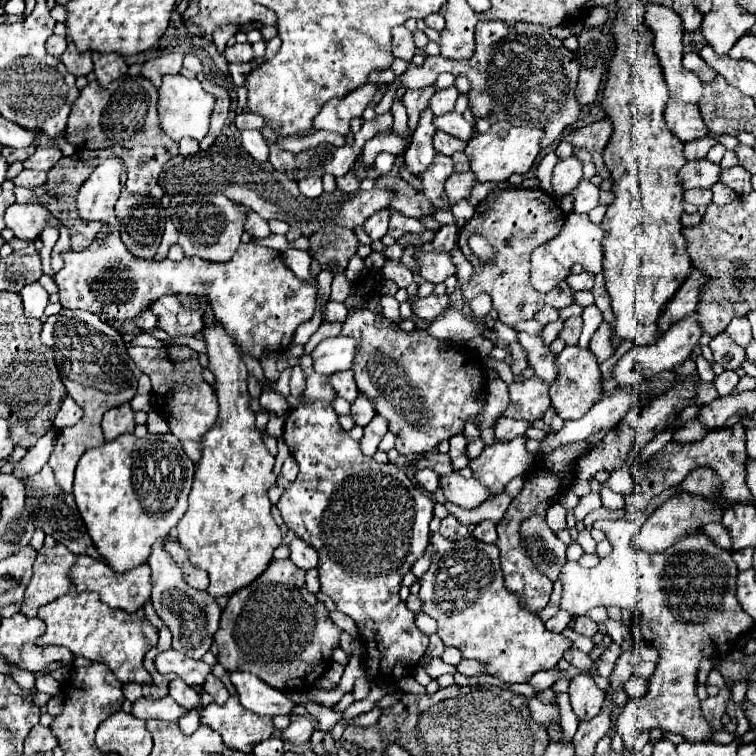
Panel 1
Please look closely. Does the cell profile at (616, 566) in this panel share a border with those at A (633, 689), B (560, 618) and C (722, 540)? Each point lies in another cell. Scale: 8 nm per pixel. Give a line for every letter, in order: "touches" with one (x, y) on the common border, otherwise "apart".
A: touches (642, 695)
B: touches (567, 610)
C: touches (714, 541)

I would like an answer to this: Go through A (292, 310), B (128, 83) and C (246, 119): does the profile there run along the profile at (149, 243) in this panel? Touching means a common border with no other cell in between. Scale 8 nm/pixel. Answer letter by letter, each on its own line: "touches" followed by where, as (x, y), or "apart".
A: touches (126, 246)
B: touches (138, 193)
C: apart

